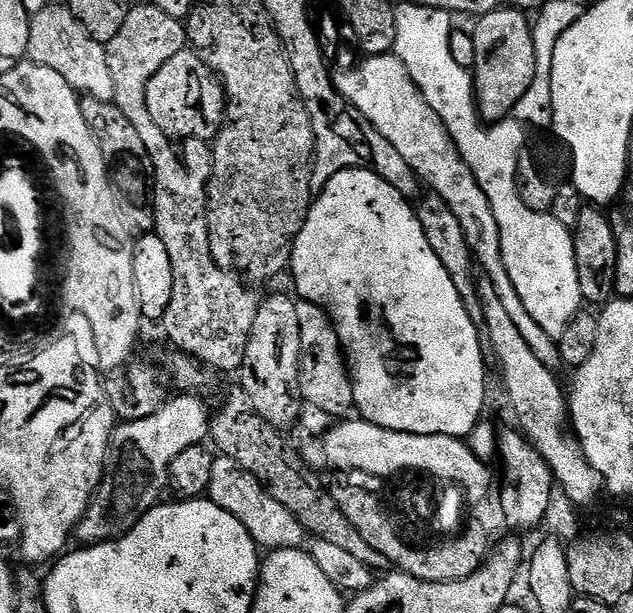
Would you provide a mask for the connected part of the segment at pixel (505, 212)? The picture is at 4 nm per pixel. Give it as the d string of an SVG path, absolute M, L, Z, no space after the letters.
M486 162L477 167L476 173L492 204L496 224L500 224L500 246L512 284L516 292L520 292L520 300L524 308L528 308L532 320L556 340L584 306L576 272L573 233L560 224L553 213L533 210L524 204L513 165Z

